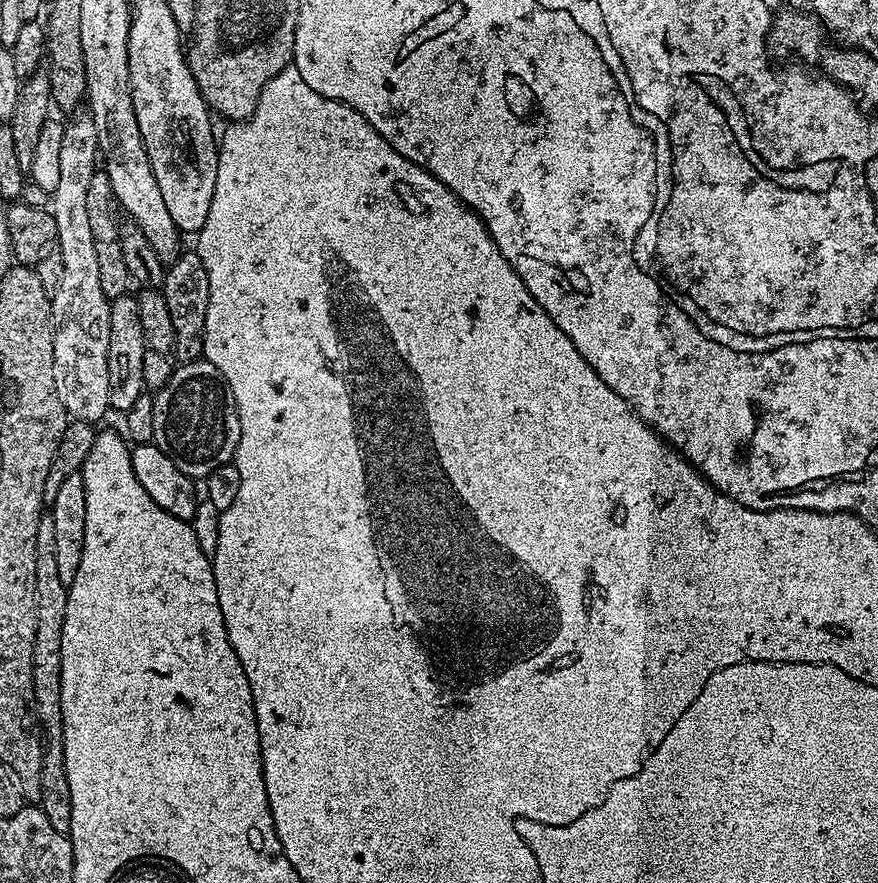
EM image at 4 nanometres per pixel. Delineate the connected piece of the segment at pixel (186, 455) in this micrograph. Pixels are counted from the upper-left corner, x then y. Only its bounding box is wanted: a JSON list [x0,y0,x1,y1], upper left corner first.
[151,359,236,464]

